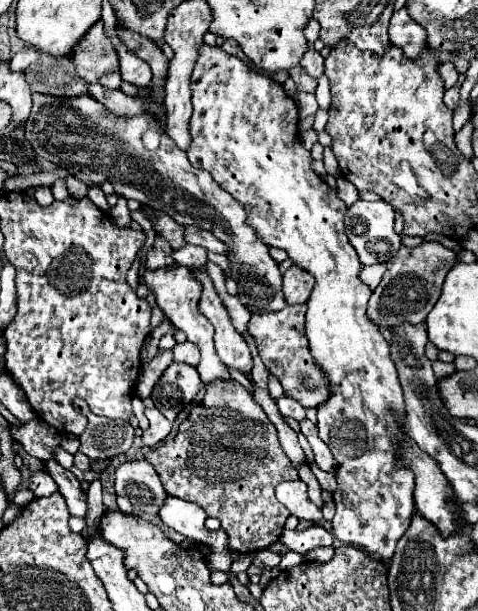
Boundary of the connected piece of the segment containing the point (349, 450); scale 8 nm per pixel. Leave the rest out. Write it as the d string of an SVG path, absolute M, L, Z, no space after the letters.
M201 45L191 73L191 95L193 115L189 129L193 143L187 151L189 161L197 169L209 171L227 193L245 205L249 225L257 229L259 237L267 245L287 251L289 259L297 267L315 277L315 287L307 299L305 335L313 357L323 367L333 389L331 399L317 409L319 437L327 443L337 461L337 489L333 491L337 511L331 521L333 535L343 543L365 547L377 559L391 559L395 545L407 531L415 511L413 473L409 469L395 467L399 453L393 439L401 441L405 437L405 431L397 425L403 393L397 381L395 365L389 357L389 343L381 335L379 327L365 315L371 289L367 289L367 285L359 279L361 263L345 235L343 215L347 205L337 197L335 189L313 173L311 155L299 141L297 105L271 77L259 73L259 69L243 63L241 59L227 55L217 45Z

